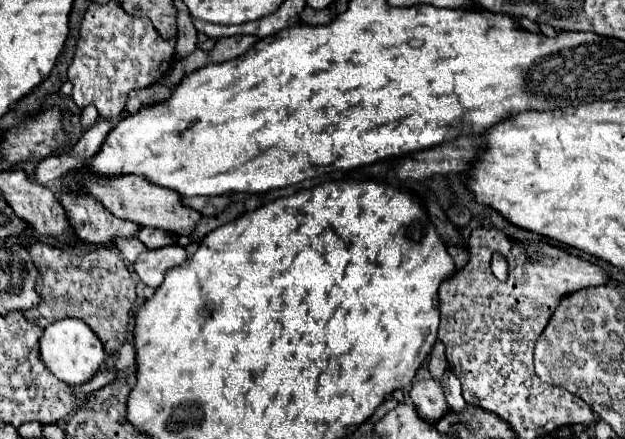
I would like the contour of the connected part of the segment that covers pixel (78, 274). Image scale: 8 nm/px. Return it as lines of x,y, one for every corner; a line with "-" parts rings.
40,241
32,243
28,251
38,269
40,305
36,305
34,309
24,309
22,315
30,323
36,323
40,327
66,317
82,319
98,335
106,353
118,351
126,339
130,309
136,303
136,283
130,277
130,271
126,269
122,257
114,255
108,249
76,255

